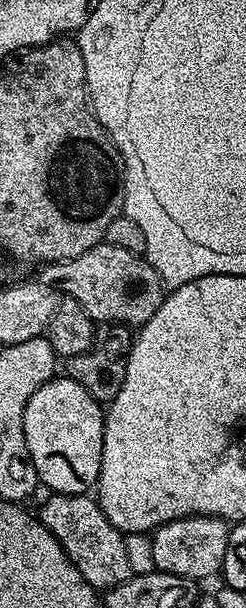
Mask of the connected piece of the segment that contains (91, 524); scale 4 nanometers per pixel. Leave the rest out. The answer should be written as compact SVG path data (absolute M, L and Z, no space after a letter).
M51 494L43 502L43 507L37 510L40 522L53 532L57 544L73 560L77 572L85 576L87 583L100 592L112 590L114 586L125 584L133 573L126 551L126 537L101 512L98 501L87 494Z

